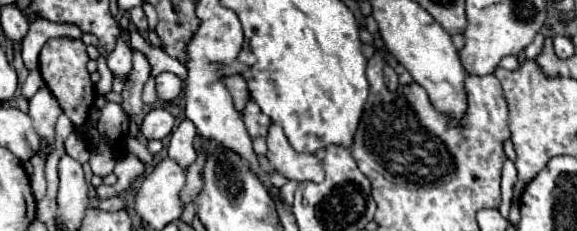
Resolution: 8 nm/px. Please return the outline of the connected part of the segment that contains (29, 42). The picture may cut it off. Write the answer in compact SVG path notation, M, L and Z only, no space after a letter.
M34 19L34 23L28 23L28 33L22 41L22 57L24 65L28 69L38 67L38 53L44 47L44 43L52 37L74 37L78 39L82 31L74 27L72 23L50 23L48 19Z

